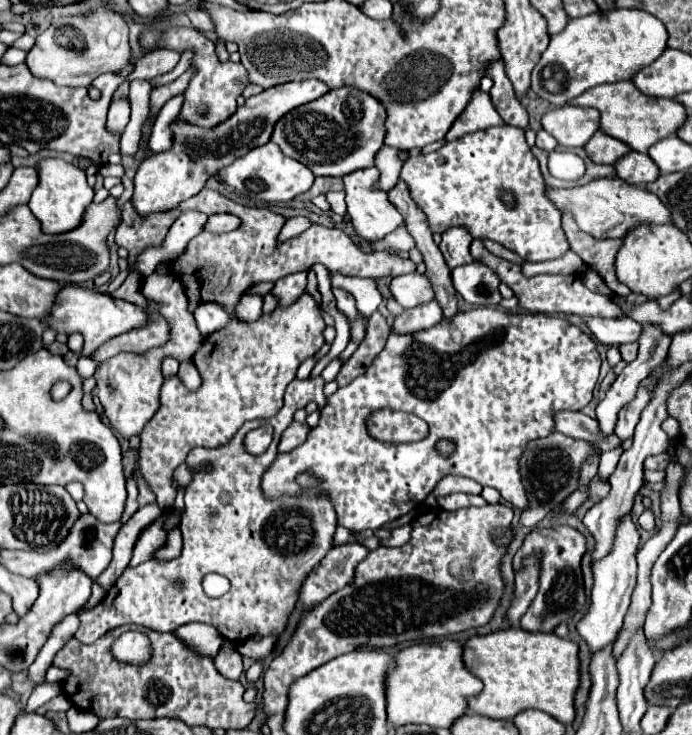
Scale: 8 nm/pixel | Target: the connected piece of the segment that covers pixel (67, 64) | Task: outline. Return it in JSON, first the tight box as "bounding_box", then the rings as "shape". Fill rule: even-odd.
{"bounding_box":[25,10,133,86],"shape":[[[95,10],[89,14],[61,18],[51,24],[41,36],[37,36],[35,46],[27,52],[25,64],[33,76],[47,78],[57,86],[89,86],[97,76],[107,72],[121,72],[129,68],[133,60],[129,46],[127,22],[117,12]]]}

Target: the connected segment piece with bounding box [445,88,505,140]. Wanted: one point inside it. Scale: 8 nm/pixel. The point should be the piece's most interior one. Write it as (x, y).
(479, 114)

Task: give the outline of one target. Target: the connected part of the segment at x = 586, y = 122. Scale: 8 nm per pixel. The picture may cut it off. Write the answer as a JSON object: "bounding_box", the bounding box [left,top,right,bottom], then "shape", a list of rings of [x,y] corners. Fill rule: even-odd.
{"bounding_box":[541,104,599,146],"shape":[[[567,104],[547,112],[541,124],[549,134],[553,134],[559,140],[561,146],[585,146],[589,138],[599,130],[599,112],[595,108]]]}

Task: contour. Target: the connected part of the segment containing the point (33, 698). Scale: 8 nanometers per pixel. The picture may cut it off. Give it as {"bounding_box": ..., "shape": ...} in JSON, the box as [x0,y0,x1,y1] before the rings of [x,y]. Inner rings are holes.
{"bounding_box":[25,684,61,712],"shape":[[[41,684],[33,690],[33,694],[29,696],[27,700],[27,706],[25,706],[25,712],[35,712],[39,710],[45,702],[49,702],[53,696],[59,696],[61,690],[57,690],[57,684]]]}

